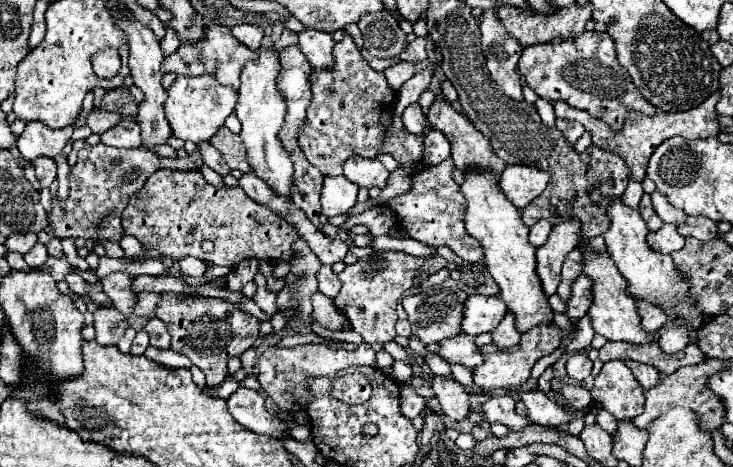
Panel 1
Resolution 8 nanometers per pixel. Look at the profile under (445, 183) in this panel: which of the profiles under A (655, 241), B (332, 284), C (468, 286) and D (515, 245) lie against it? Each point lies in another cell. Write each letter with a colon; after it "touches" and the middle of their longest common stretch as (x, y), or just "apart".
A: apart
B: apart
C: touches (473, 262)
D: touches (465, 227)

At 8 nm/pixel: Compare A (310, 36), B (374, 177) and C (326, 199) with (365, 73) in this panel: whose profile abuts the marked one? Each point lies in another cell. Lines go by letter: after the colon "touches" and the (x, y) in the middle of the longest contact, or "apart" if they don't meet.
A: touches (333, 60)
B: touches (356, 155)
C: touches (333, 175)

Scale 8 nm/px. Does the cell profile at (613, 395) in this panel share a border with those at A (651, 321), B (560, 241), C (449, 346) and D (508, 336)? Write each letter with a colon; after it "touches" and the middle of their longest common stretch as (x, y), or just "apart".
A: apart
B: apart
C: apart
D: apart

